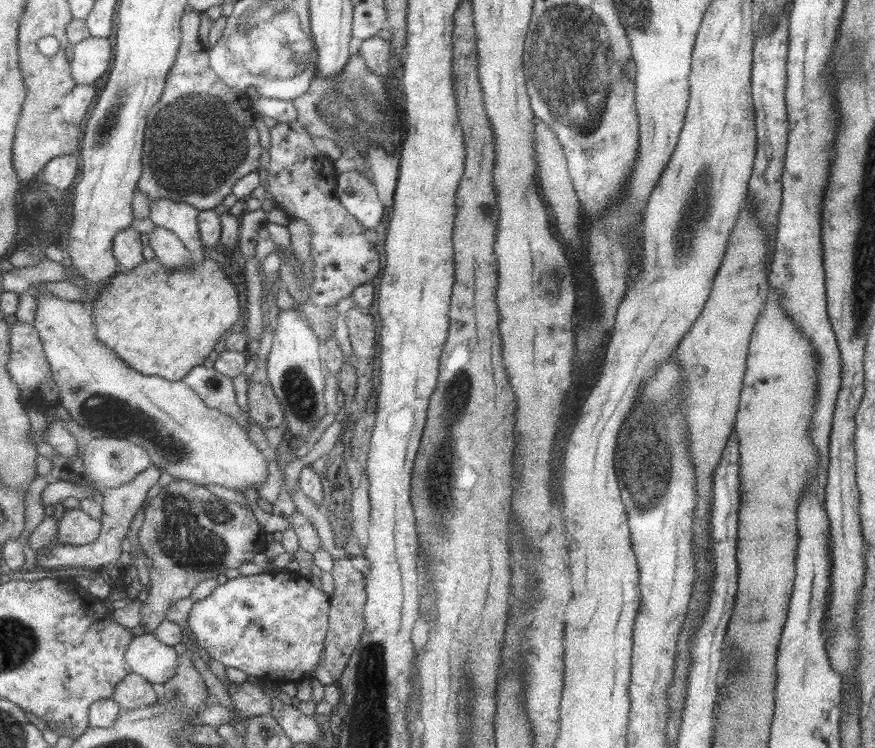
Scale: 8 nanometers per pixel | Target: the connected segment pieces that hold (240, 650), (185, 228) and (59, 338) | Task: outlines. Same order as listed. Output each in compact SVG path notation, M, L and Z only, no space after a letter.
M276 569L273 572L239 575L218 584L207 597L191 605L186 623L197 646L223 666L237 668L251 680L259 677L270 686L281 682L296 684L308 678L314 666L321 662L329 607L329 595L317 589L309 579L297 571Z
M160 198L150 203L148 217L155 227L173 233L189 253L198 256L205 247L199 240L197 215L198 210L189 204Z
M34 287L30 293L34 297L35 304L37 304L32 324L38 330L38 336L42 341L42 348L46 353L46 360L50 364L50 372L57 386L60 388L57 404L63 406L70 414L70 418L75 420L79 426L90 429L93 432L92 436L95 438L111 437L128 440L131 444L137 444L139 448L147 453L151 465L156 466L161 472L167 473L171 477L174 476L174 478L193 483L197 486L205 487L207 484L219 484L223 488L231 488L231 490L236 491L244 491L247 488L254 488L257 491L261 484L265 482L265 478L267 478L266 455L259 450L259 447L256 447L255 443L249 440L244 428L239 426L238 422L232 416L223 414L215 408L207 408L198 397L198 394L193 392L183 380L171 382L159 376L143 376L143 374L139 374L139 372L127 367L127 364L124 364L111 348L105 346L96 337L96 328L94 327L92 314L90 313L90 309L84 307L83 304L78 301L67 302L67 300L55 298L55 296L47 294L47 292L37 292L37 290L34 290Z

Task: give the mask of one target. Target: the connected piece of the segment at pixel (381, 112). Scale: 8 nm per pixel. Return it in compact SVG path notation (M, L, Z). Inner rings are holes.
M355 52L350 54L345 66L334 77L315 73L307 92L292 100L296 108L296 121L312 138L333 140L341 148L341 156L352 160L355 170L365 175L367 171L361 156L367 156L367 146L373 146L371 140L377 140L377 144L381 144L381 148L385 148L390 155L397 154L402 143L399 112L395 112L395 108L387 102L387 88L384 86L384 76L368 69L363 57Z

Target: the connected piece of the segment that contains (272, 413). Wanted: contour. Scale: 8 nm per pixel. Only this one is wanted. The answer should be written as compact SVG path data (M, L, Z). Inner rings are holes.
M248 381L247 415L261 428L273 428L284 422L283 409L269 385Z

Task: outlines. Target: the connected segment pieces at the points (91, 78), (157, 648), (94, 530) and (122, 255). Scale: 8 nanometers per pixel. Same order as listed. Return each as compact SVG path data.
M89 36L70 46L68 55L75 84L93 85L109 66L111 46L105 38Z
M147 632L134 636L124 652L131 673L157 684L163 684L175 674L176 658L173 647L159 642L153 633Z
M78 508L59 510L59 520L56 542L63 542L73 545L82 545L98 538L100 531L100 521L89 518L87 513Z
M129 227L119 230L113 236L111 251L121 271L129 272L144 262L139 234L137 230Z

